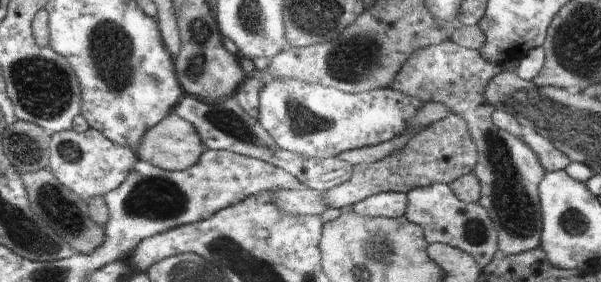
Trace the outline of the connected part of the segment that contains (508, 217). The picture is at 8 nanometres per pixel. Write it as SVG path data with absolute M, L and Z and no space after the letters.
M449 38L434 46L414 50L401 66L399 77L389 87L420 102L444 104L452 115L468 122L468 134L478 150L473 173L480 182L479 203L488 211L496 228L498 251L520 254L541 244L542 212L538 185L546 172L521 137L512 136L492 122L494 106L484 98L484 92L492 78L506 70L503 66L502 63L484 60L478 51L462 48Z

